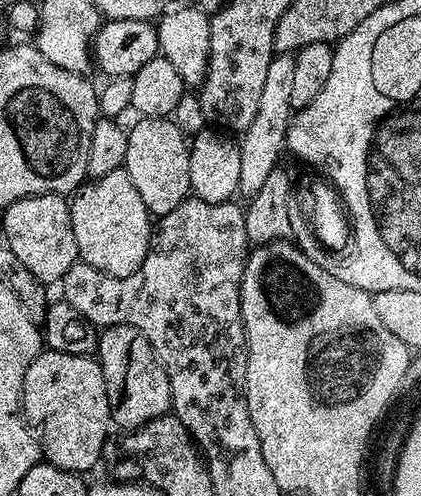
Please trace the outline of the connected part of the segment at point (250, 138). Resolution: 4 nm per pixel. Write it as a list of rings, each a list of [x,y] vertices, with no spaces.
[[[275,54],[268,66],[268,74],[264,78],[264,87],[260,94],[260,102],[256,109],[256,118],[252,118],[252,126],[241,133],[238,140],[240,150],[240,182],[238,192],[249,198],[264,186],[268,174],[279,167],[278,155],[286,148],[286,131],[295,111],[292,106],[292,85],[296,62],[293,55]]]

